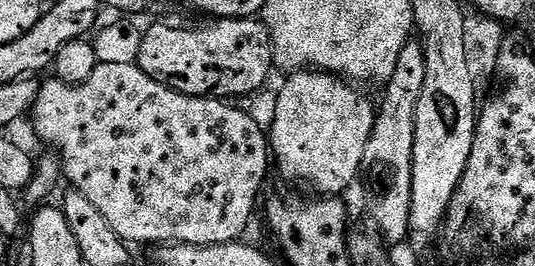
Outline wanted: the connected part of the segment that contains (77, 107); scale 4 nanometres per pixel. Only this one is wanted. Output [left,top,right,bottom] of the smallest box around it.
[32,62,272,247]

